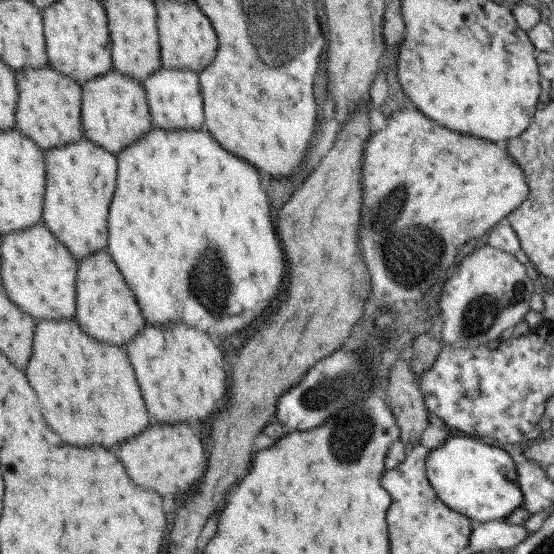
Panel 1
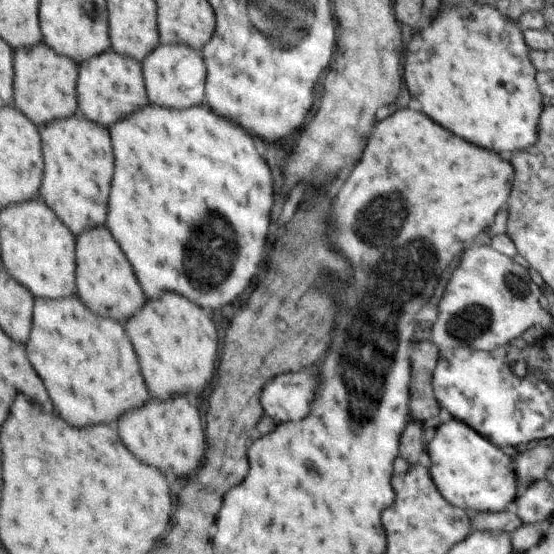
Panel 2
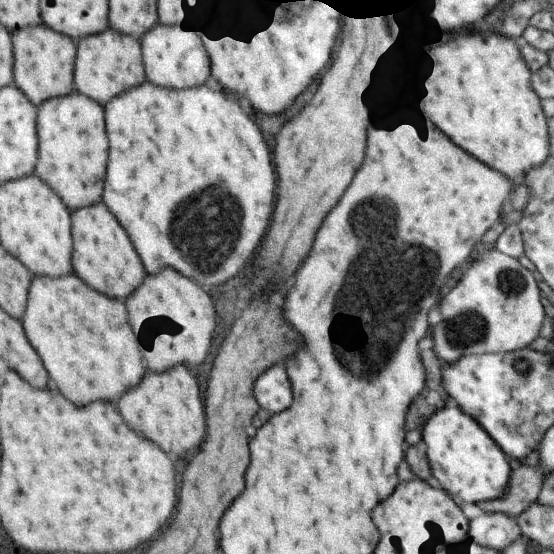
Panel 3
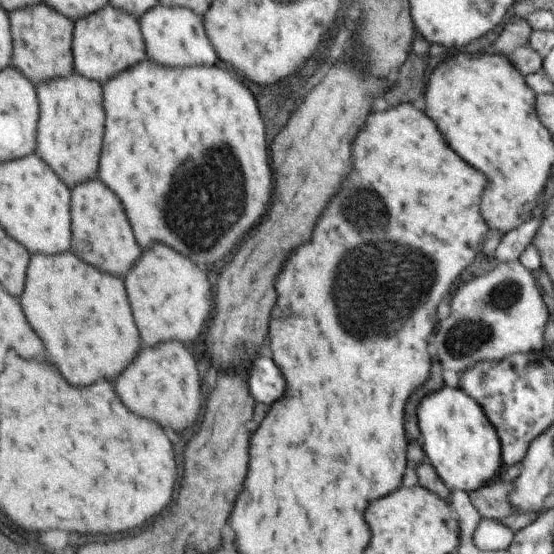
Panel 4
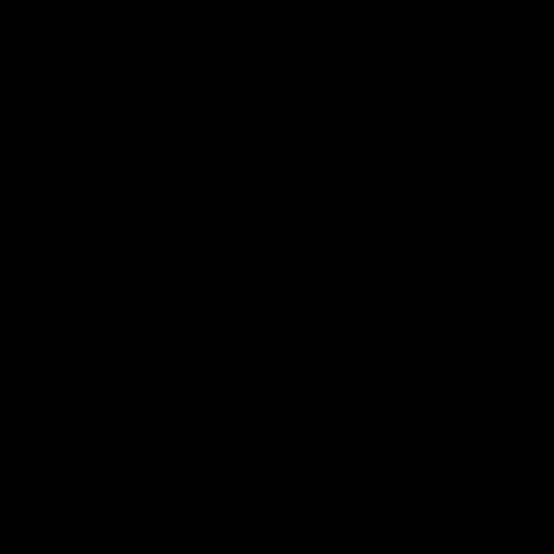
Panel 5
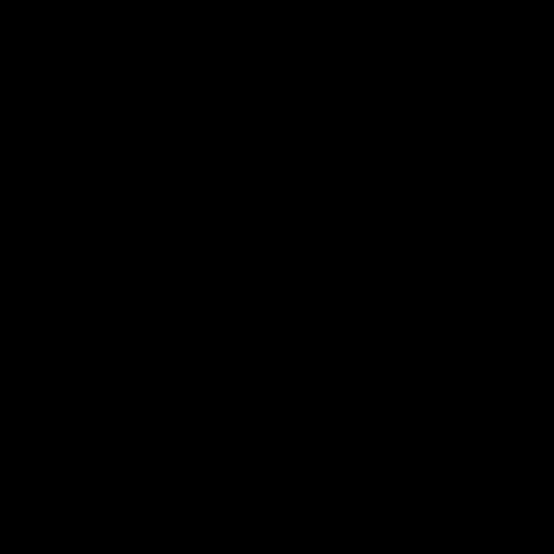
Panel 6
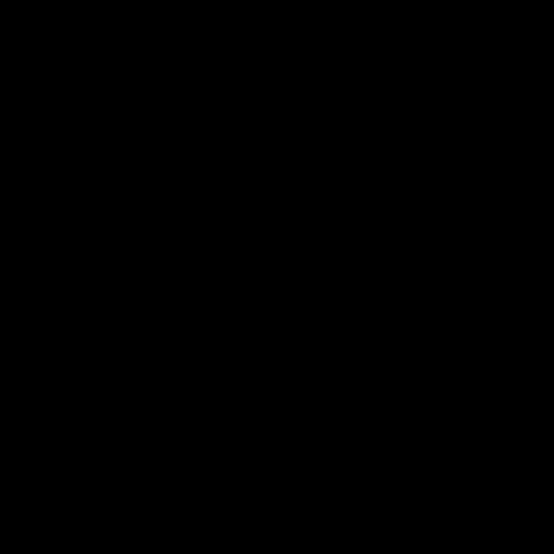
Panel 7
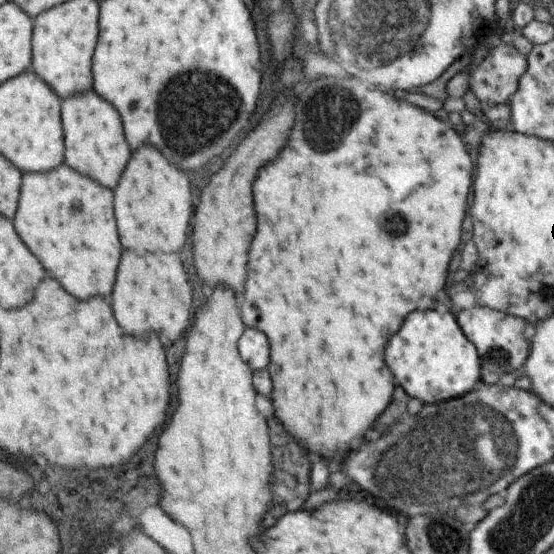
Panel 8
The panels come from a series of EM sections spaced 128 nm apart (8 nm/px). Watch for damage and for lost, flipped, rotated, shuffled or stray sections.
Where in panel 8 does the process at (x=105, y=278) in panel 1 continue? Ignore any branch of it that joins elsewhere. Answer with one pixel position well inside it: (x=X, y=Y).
(x=95, y=143)

